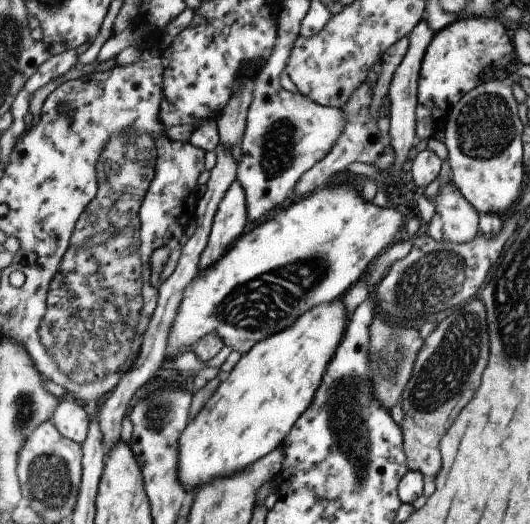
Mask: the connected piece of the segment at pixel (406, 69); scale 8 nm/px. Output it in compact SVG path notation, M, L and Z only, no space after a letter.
M424 18L413 29L411 33L411 44L409 45L406 58L394 75L393 81L389 89L389 107L390 107L390 129L389 136L391 138L390 145L396 151L396 161L389 171L389 179L400 182L400 173L404 167L404 161L408 159L408 153L415 145L417 136L417 106L418 106L418 83L420 82L420 73L422 72L422 63L426 57L428 48L432 40L436 37L436 32L432 26L429 26L429 21Z

